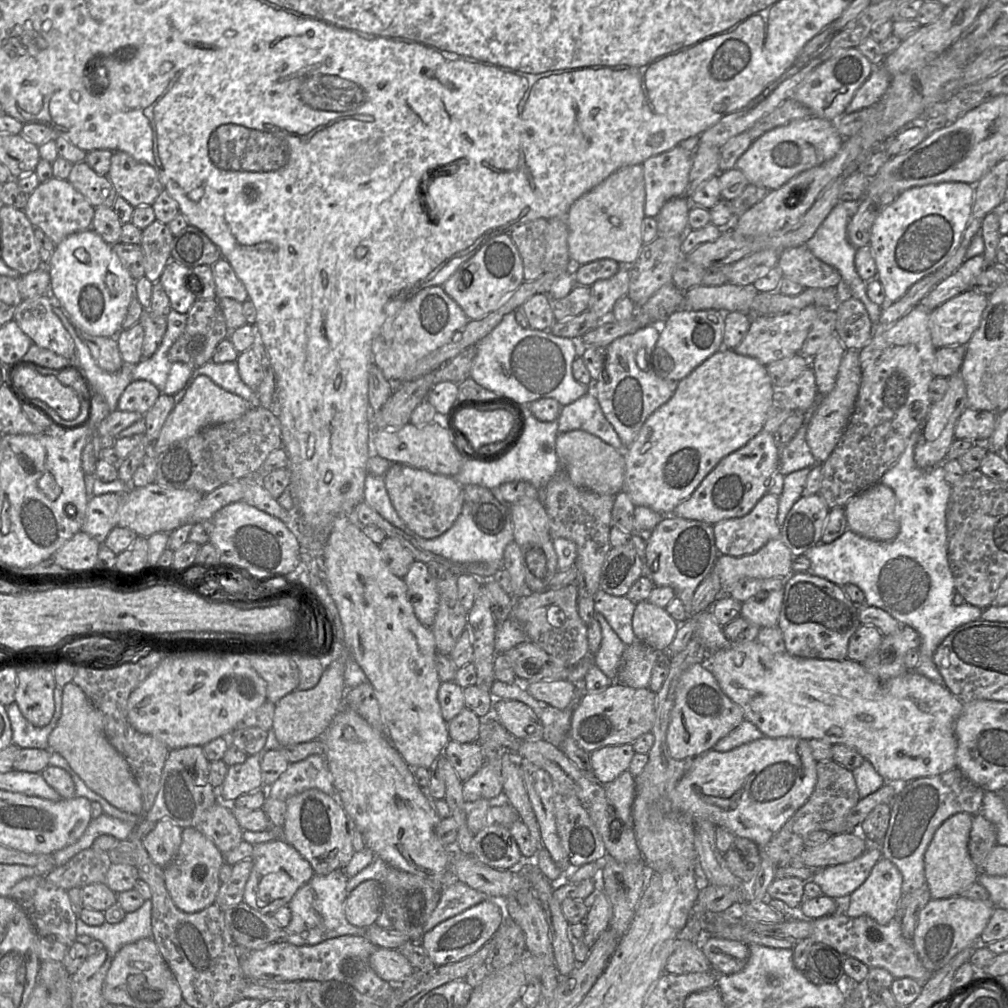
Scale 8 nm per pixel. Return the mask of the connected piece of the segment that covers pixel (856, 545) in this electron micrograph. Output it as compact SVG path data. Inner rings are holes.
M919 429L914 431L906 445L905 449L900 455L899 459L894 463L894 465L888 469L884 475L881 477L880 482L888 487L890 487L896 498L896 506L895 506L895 516L899 522L899 532L897 536L891 540L891 541L875 541L871 540L865 537L862 537L850 529L846 529L846 531L836 540L834 540L831 543L818 543L817 545L813 546L812 548L808 549L804 555L809 558L811 561L811 567L809 569L809 573L820 576L822 578L825 578L841 587L845 586L846 584L853 584L859 587L865 596L865 602L864 604L876 608L880 608L890 614L895 620L897 620L901 625L909 626L915 629L919 636L920 636L920 645L918 647L919 651L919 662L914 670L916 670L919 674L925 676L926 678L940 684L944 685L943 678L941 674L939 673L934 661L933 661L933 654L937 647L940 645L940 643L957 627L964 625L966 623L980 620L981 612L983 609L980 609L977 606L973 606L971 604L968 604L966 602L955 605L953 603L953 597L956 594L956 588L953 576L951 574L949 563L948 563L948 540L947 540L947 530L946 530L946 508L948 505L949 497L951 494L952 486L945 480L945 472L942 464L939 464L931 469L921 469L919 468L914 460L914 449L915 445L919 438Z

